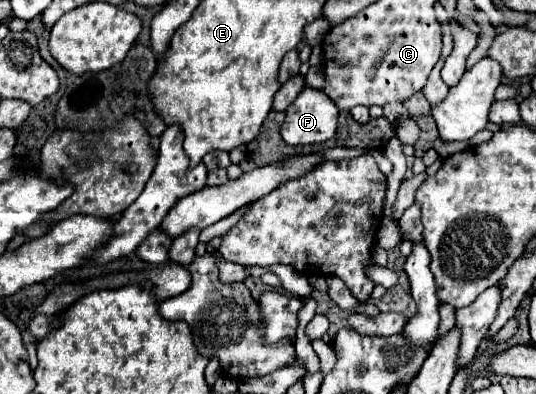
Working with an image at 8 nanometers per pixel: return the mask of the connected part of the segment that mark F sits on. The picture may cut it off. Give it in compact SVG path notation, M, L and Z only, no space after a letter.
M303 89L289 105L281 125L281 137L287 145L325 143L335 135L337 107L319 89Z

